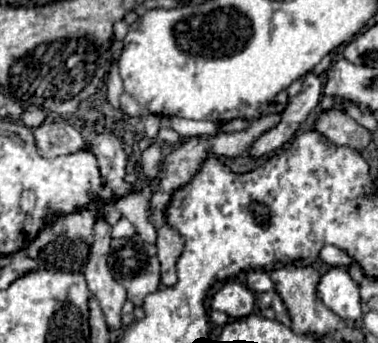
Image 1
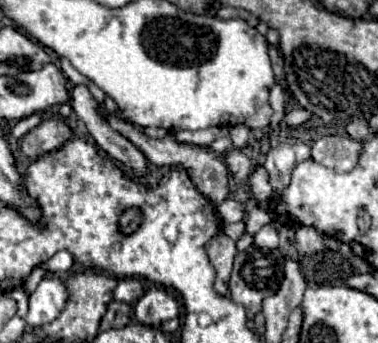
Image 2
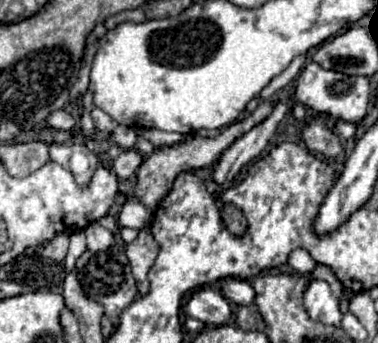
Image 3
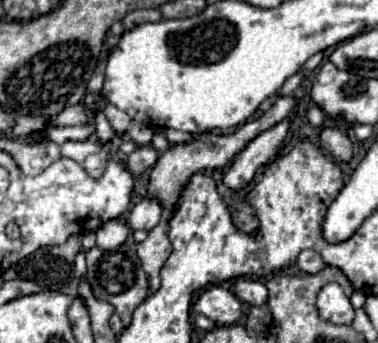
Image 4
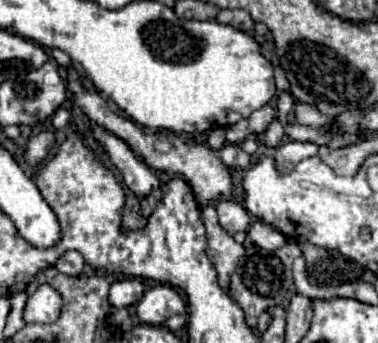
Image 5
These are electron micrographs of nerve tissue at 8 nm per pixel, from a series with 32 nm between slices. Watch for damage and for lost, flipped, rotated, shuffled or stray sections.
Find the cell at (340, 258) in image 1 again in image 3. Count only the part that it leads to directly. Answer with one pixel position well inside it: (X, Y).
(300, 261)

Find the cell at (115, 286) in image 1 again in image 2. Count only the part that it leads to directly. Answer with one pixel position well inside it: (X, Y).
(277, 309)

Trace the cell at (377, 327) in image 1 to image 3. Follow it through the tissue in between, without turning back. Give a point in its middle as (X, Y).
(349, 323)

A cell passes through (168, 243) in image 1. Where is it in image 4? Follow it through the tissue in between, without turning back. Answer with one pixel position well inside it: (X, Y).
(153, 252)

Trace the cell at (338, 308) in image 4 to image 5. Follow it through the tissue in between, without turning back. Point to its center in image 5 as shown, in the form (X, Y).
(44, 307)

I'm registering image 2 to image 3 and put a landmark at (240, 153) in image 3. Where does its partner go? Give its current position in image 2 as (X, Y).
(123, 153)

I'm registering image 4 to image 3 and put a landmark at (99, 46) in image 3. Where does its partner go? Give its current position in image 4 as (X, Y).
(115, 43)

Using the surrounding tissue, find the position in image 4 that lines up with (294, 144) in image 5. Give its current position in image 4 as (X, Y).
(83, 144)

